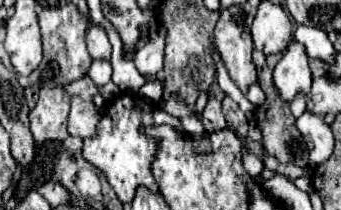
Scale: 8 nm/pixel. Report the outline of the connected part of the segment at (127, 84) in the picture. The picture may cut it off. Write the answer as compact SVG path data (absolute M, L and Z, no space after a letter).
M105 24L105 28L107 28L109 40L111 40L111 46L113 46L113 54L111 54L113 82L119 86L121 92L137 92L147 82L147 78L143 78L137 72L137 68L131 60L125 60L121 56L121 40L119 40L119 34L115 32L115 28L111 28L111 24Z

